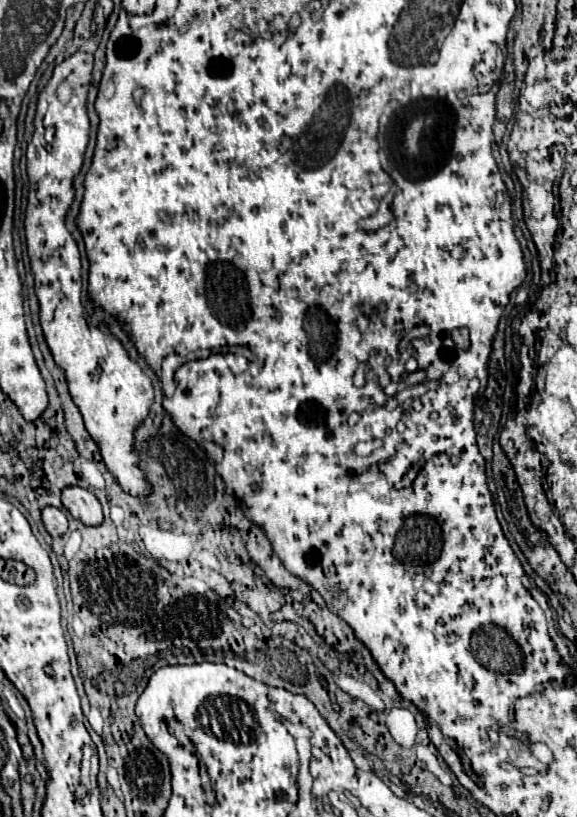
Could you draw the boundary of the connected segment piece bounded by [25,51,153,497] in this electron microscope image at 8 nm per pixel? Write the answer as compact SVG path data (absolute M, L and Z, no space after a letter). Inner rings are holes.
M77 51L55 67L53 77L39 95L33 121L35 131L33 139L27 145L27 251L35 275L39 321L55 363L65 371L69 393L73 393L73 403L83 415L85 429L97 443L105 467L121 485L121 489L133 497L149 497L153 493L153 485L149 483L145 469L139 465L139 453L135 451L135 431L151 411L153 385L151 379L143 375L141 367L129 359L123 343L109 333L105 323L91 327L91 335L85 335L85 311L81 301L81 255L73 235L65 227L65 215L75 199L73 181L81 171L89 143L87 93L93 65L93 55ZM63 81L67 81L73 89L73 97L67 105L61 105L55 97L57 85Z

